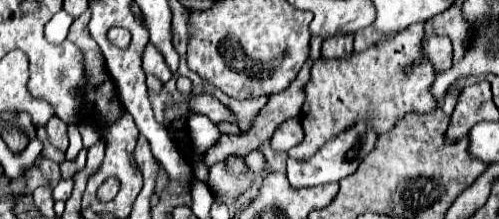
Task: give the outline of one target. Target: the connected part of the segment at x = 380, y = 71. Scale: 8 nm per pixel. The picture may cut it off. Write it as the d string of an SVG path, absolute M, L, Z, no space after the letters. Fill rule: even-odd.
M411 25L391 39L379 41L363 53L351 53L343 59L317 59L311 69L311 81L307 83L307 99L301 109L301 125L305 139L289 151L295 159L307 159L331 141L339 131L351 127L359 117L371 115L375 131L389 131L407 113L427 113L437 107L429 93L435 79L435 71L427 59L413 65L421 55L421 41L425 37L425 25Z

